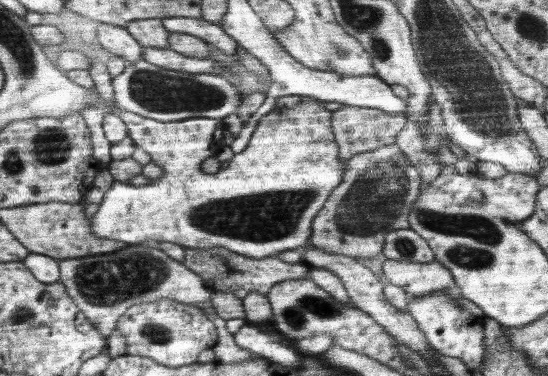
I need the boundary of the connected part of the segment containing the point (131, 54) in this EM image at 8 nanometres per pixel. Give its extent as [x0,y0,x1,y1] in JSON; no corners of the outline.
[97,25,144,63]

